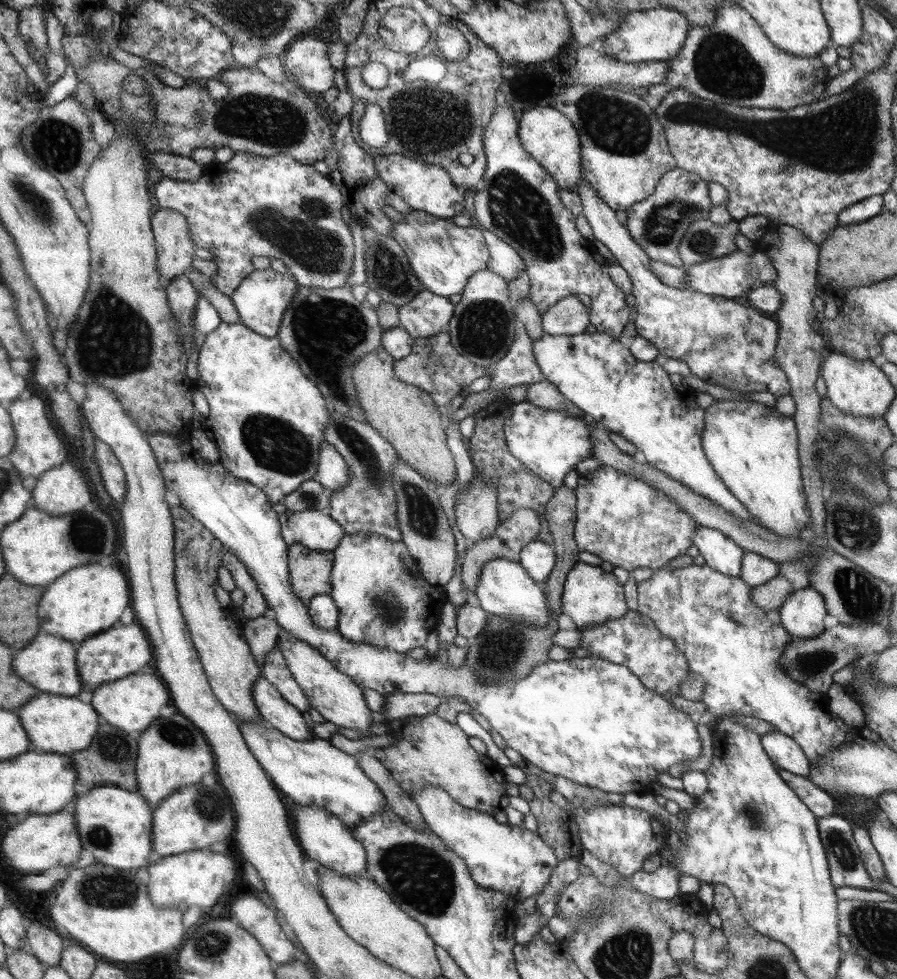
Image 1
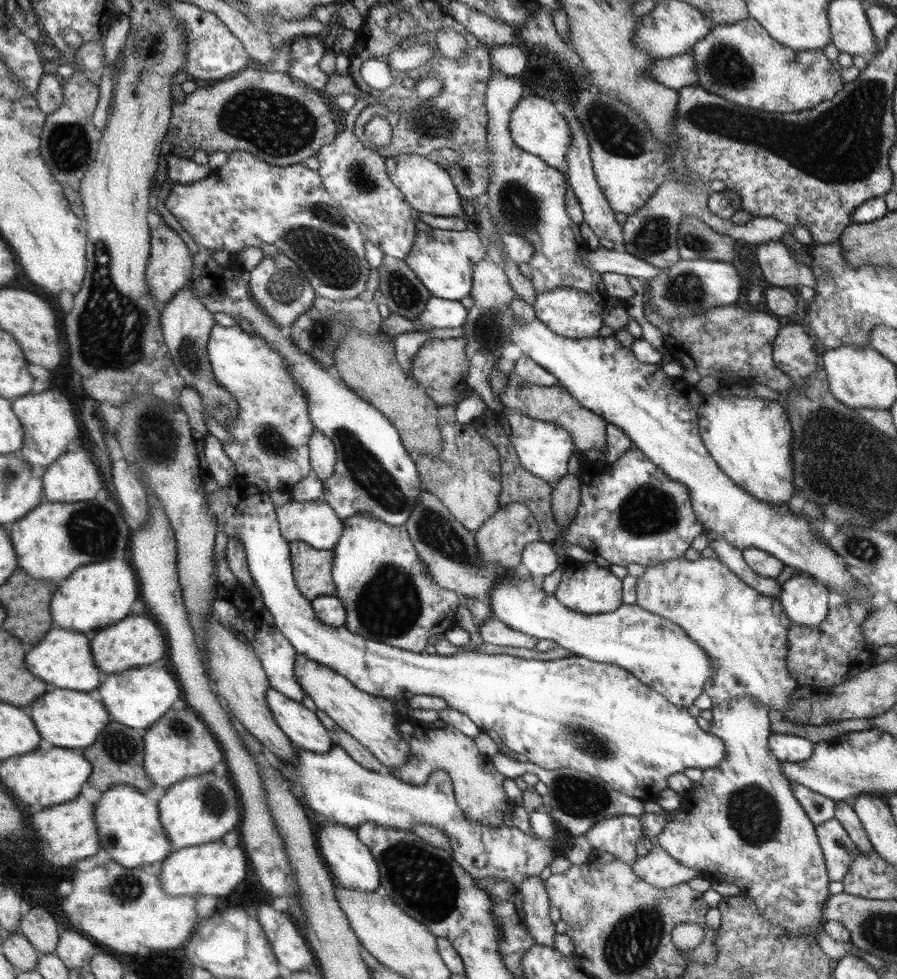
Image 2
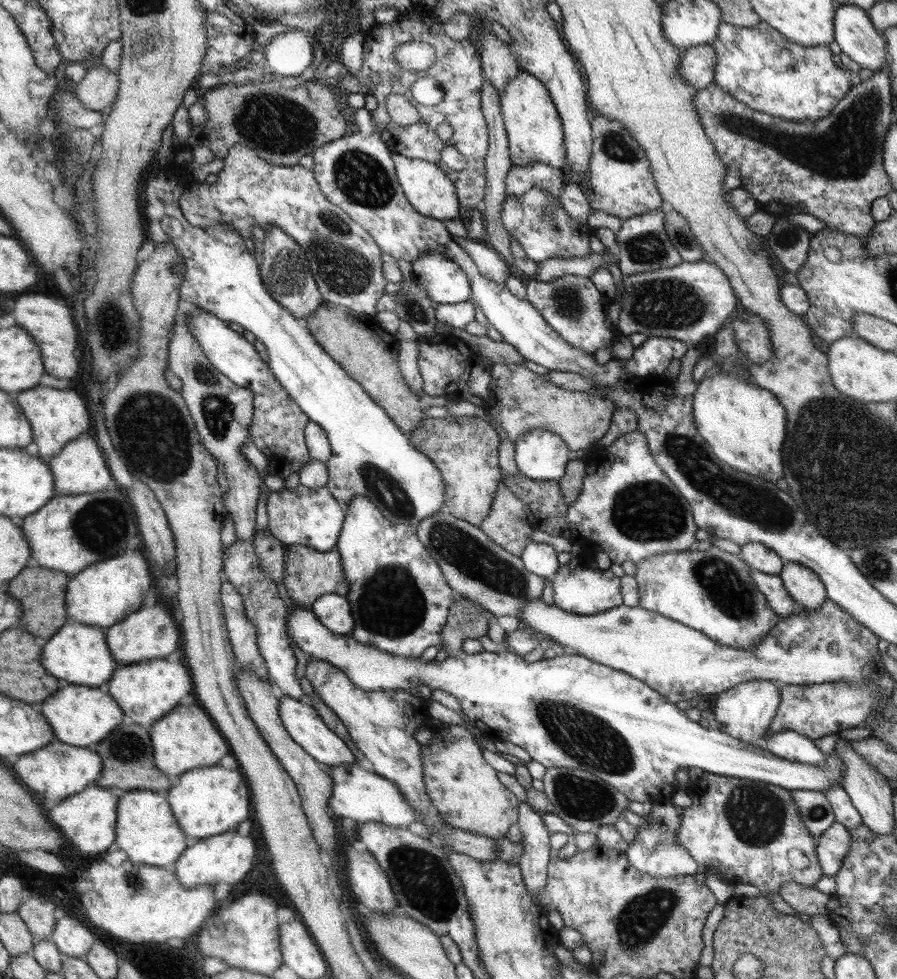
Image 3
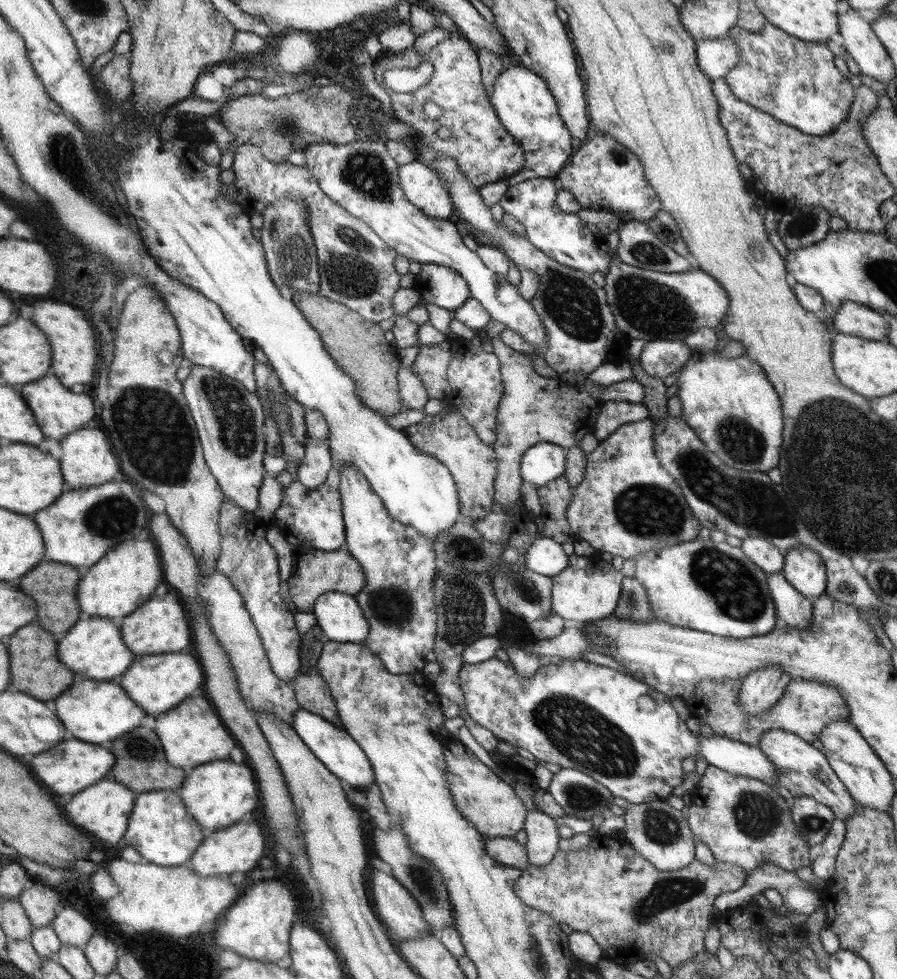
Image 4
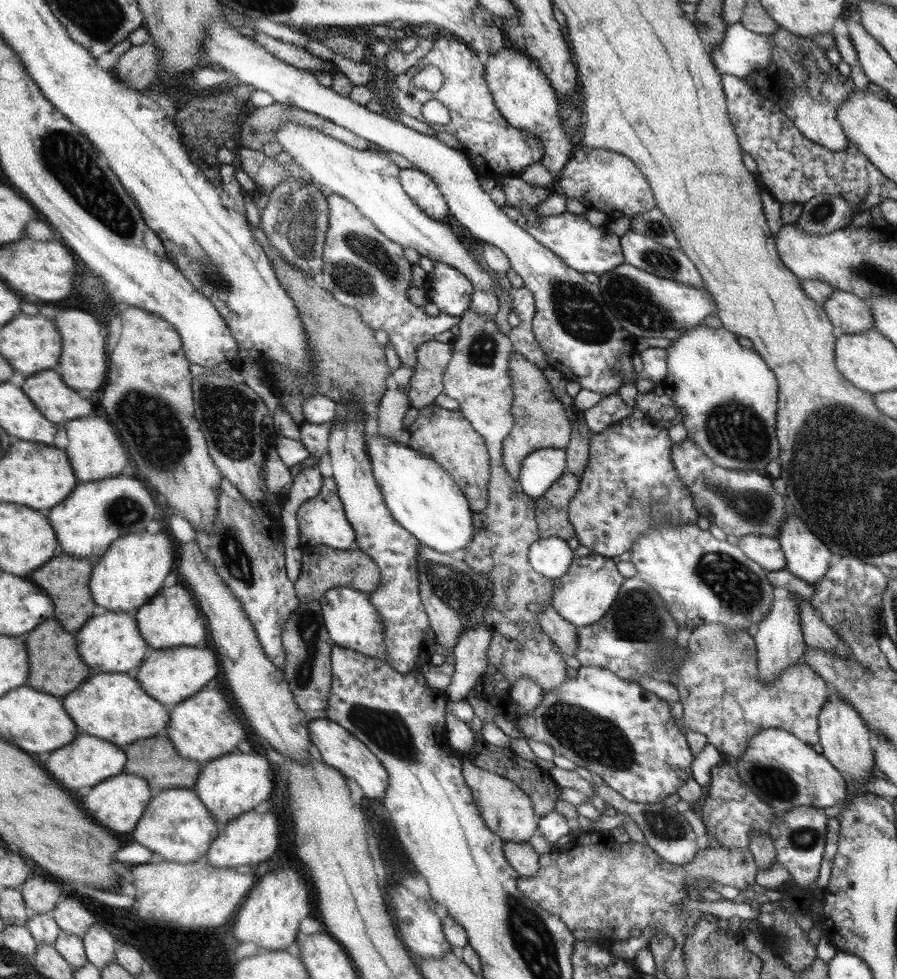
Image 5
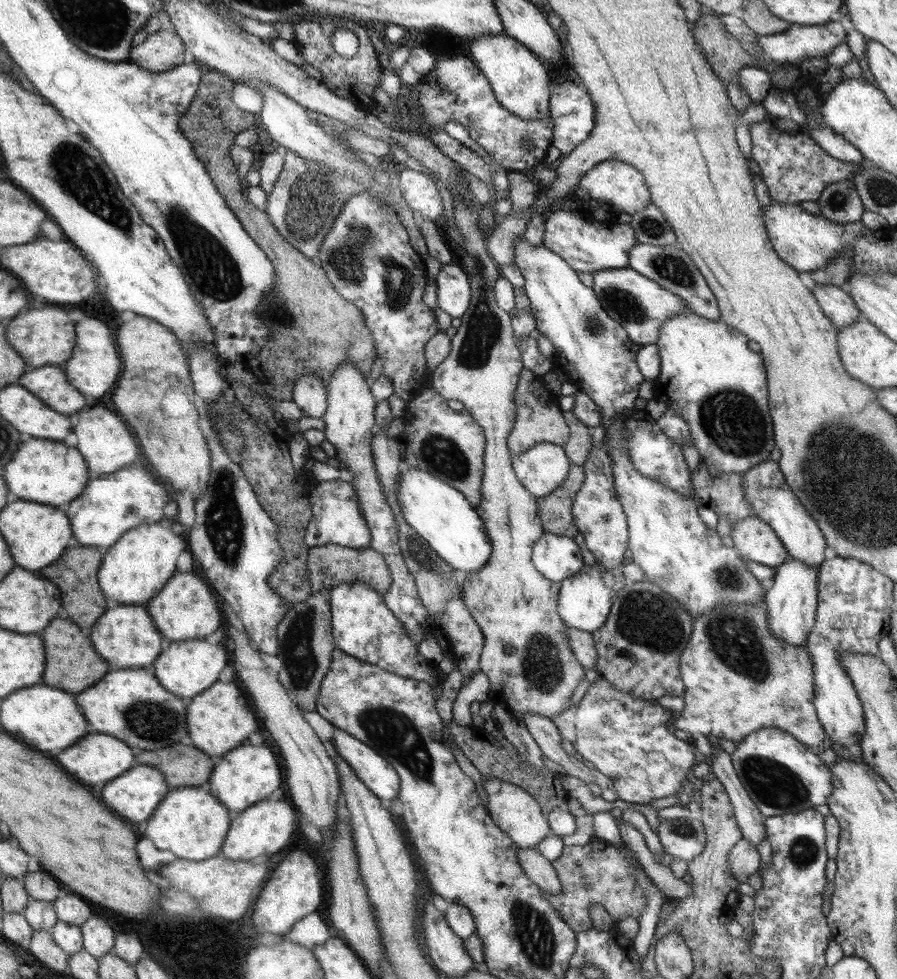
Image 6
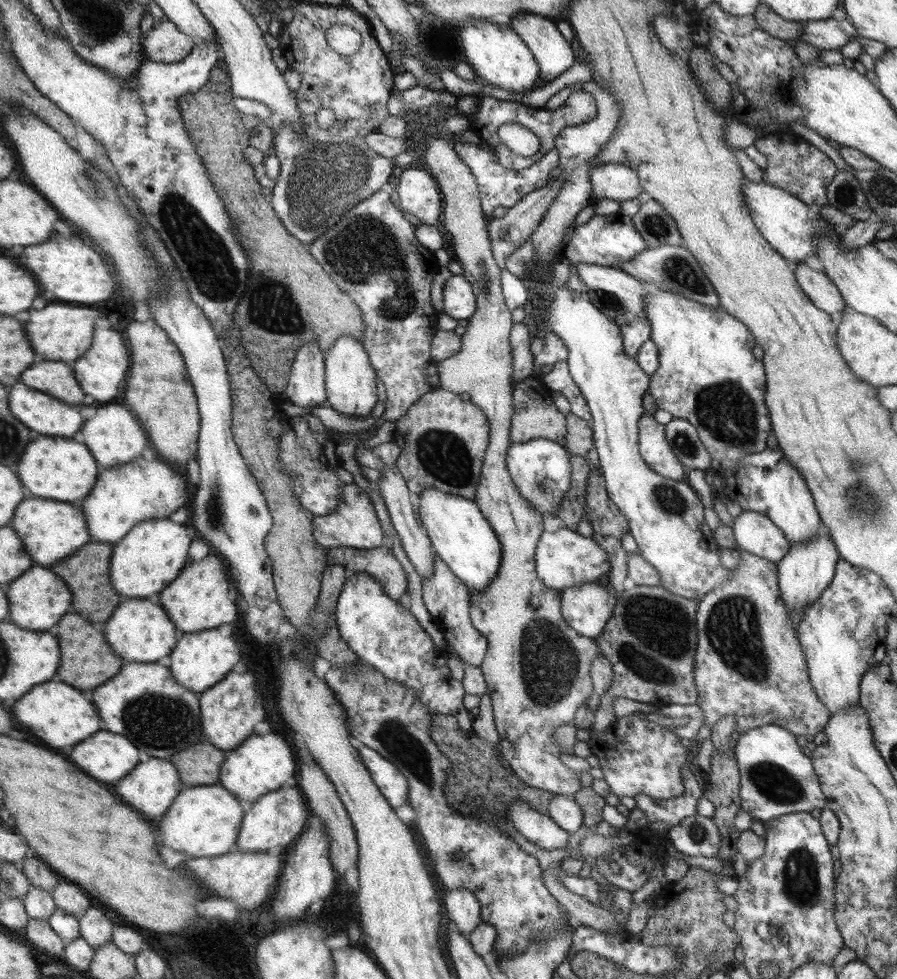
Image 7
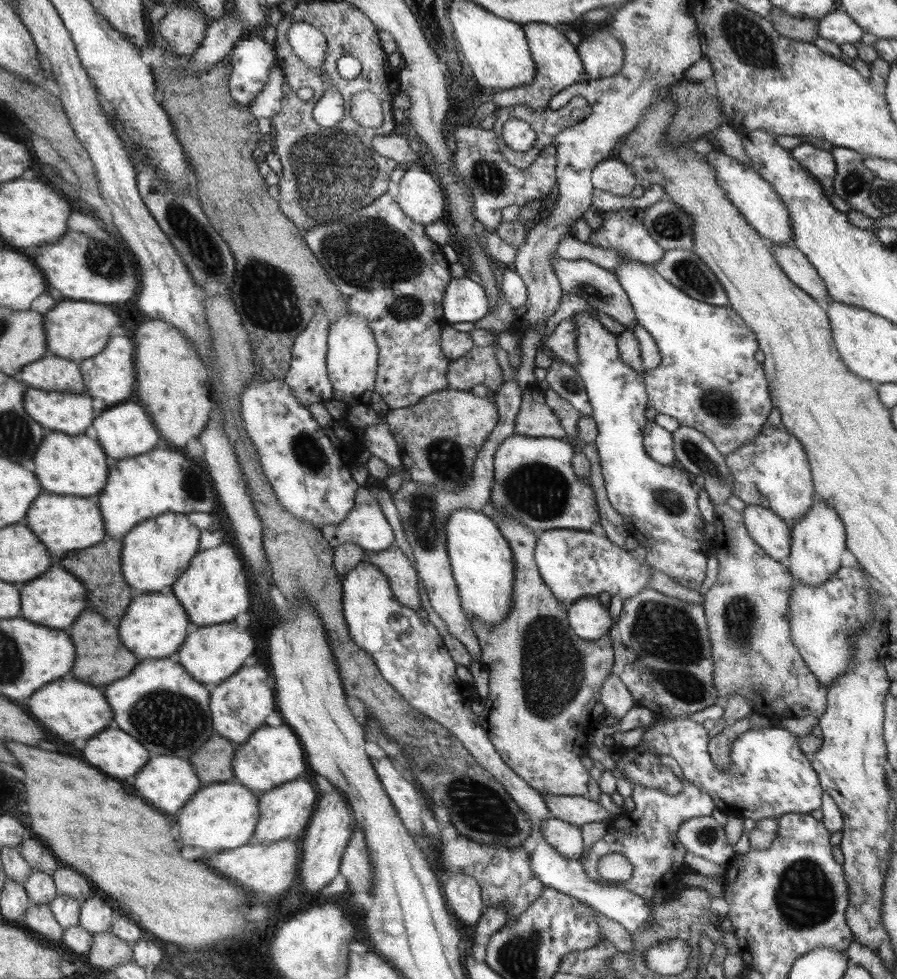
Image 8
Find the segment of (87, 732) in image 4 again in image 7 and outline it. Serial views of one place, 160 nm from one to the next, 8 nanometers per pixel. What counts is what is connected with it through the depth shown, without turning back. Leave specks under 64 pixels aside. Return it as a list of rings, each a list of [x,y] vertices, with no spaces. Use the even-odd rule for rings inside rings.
[[[166,661],[124,662],[122,666],[119,674],[111,681],[100,685],[88,695],[98,707],[107,731],[123,734],[140,750],[140,762],[148,762],[152,757],[169,760],[192,745],[206,742],[198,693],[176,683]]]

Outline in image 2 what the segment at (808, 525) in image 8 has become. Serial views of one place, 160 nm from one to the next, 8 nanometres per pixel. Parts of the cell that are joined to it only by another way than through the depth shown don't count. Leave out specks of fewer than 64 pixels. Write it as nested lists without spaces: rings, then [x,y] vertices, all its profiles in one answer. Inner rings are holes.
[[[743,696],[742,698],[730,698],[728,702],[723,702],[718,706],[711,708],[713,717],[709,721],[710,732],[716,735],[725,744],[726,756],[716,768],[703,770],[703,778],[698,786],[684,793],[687,803],[681,806],[680,810],[671,812],[672,821],[664,827],[664,830],[654,839],[674,860],[677,860],[682,866],[697,871],[702,877],[710,881],[724,881],[730,884],[736,884],[746,895],[751,897],[758,907],[759,913],[774,926],[783,928],[792,936],[817,936],[817,928],[823,927],[827,920],[823,915],[826,901],[831,895],[829,891],[829,876],[825,865],[825,858],[822,847],[820,846],[816,825],[804,808],[798,802],[798,799],[792,792],[791,782],[784,776],[779,761],[768,746],[769,736],[772,734],[770,725],[774,716],[761,702],[758,702],[752,696]]]

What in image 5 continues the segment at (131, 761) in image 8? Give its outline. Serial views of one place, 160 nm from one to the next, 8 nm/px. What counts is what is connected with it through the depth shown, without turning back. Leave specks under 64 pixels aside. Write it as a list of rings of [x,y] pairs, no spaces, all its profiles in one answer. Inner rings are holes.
[[[81,733],[79,736],[76,742],[72,742],[72,746],[64,746],[64,750],[56,750],[56,754],[52,754],[52,758],[44,762],[44,766],[52,770],[52,776],[58,782],[64,782],[68,790],[78,790],[84,786],[100,784],[104,778],[115,777],[123,772],[127,764],[127,753],[121,746],[108,742],[107,739],[98,740],[94,738],[95,735]]]

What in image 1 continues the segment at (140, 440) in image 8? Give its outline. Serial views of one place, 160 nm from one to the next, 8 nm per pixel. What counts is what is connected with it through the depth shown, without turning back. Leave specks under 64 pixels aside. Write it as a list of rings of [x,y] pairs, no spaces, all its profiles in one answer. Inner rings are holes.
[[[76,460],[47,470],[32,493],[31,506],[56,516],[78,512],[92,500],[90,486],[80,470],[80,462]]]

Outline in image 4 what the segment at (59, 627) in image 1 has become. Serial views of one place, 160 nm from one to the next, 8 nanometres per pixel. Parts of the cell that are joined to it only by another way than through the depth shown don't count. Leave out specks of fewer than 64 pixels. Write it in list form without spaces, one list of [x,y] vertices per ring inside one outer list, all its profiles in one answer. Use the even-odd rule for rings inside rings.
[[[131,539],[117,545],[97,565],[83,570],[78,586],[79,603],[83,613],[98,618],[120,618],[135,613],[150,601],[150,594],[162,582],[163,560],[152,540]]]

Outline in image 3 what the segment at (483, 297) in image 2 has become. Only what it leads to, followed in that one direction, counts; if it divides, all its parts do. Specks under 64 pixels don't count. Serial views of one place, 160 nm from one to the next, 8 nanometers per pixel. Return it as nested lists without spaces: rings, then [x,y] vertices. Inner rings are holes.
[[[450,235],[475,262],[482,274],[494,282],[505,282],[512,275],[511,266],[499,255],[493,247],[489,247],[486,242],[470,239],[468,237],[458,237]]]

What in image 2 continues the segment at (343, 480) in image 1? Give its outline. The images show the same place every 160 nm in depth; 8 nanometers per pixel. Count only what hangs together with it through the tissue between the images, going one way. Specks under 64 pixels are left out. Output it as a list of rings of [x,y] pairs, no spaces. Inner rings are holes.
[[[315,430],[311,436],[310,459],[311,465],[314,467],[313,474],[326,483],[335,473],[338,451],[332,439],[322,434],[319,430]]]

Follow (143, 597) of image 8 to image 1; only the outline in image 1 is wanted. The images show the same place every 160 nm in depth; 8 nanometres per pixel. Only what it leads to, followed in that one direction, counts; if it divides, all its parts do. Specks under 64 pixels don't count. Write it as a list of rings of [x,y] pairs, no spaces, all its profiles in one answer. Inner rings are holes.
[[[40,630],[30,645],[16,652],[12,665],[16,675],[35,686],[39,692],[77,696],[83,690],[83,678],[80,676],[76,656],[77,645],[74,642]]]

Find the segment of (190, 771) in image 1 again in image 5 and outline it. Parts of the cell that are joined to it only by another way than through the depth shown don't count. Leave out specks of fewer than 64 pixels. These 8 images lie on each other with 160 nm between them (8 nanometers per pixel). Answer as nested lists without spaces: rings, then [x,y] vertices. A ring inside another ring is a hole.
[[[205,688],[198,694],[193,694],[187,701],[171,707],[167,734],[180,755],[203,763],[233,752],[236,744],[246,738],[246,730],[242,728],[236,710],[226,700],[226,694],[216,688]]]

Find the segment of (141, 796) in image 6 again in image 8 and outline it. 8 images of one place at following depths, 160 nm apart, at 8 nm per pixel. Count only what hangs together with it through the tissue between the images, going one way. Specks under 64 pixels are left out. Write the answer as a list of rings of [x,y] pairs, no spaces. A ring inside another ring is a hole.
[[[151,756],[151,758],[152,762],[149,760],[140,770],[140,774],[136,773],[136,780],[134,780],[136,794],[140,794],[142,798],[148,798],[148,802],[152,802],[156,810],[176,816],[179,810],[202,788],[202,781],[194,769],[194,763],[189,759],[176,756]]]

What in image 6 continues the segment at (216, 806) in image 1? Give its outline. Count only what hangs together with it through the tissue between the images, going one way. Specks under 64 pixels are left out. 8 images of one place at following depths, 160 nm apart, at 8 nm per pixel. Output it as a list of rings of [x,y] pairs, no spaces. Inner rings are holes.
[[[266,741],[259,746],[251,744],[239,746],[215,759],[214,770],[205,787],[228,810],[242,812],[254,805],[254,802],[266,800],[280,786],[282,786],[282,770],[278,768],[276,756],[268,748],[268,741]]]

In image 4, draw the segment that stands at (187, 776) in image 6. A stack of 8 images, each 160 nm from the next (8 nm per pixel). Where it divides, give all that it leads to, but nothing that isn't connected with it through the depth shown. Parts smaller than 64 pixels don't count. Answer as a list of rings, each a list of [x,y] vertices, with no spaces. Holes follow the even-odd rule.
[[[140,726],[140,728],[132,729],[130,733],[123,734],[116,742],[112,742],[110,750],[116,750],[117,761],[108,772],[107,778],[123,783],[132,791],[138,793],[161,790],[178,791],[186,780],[188,769],[172,766],[167,761],[159,735],[149,728]]]

